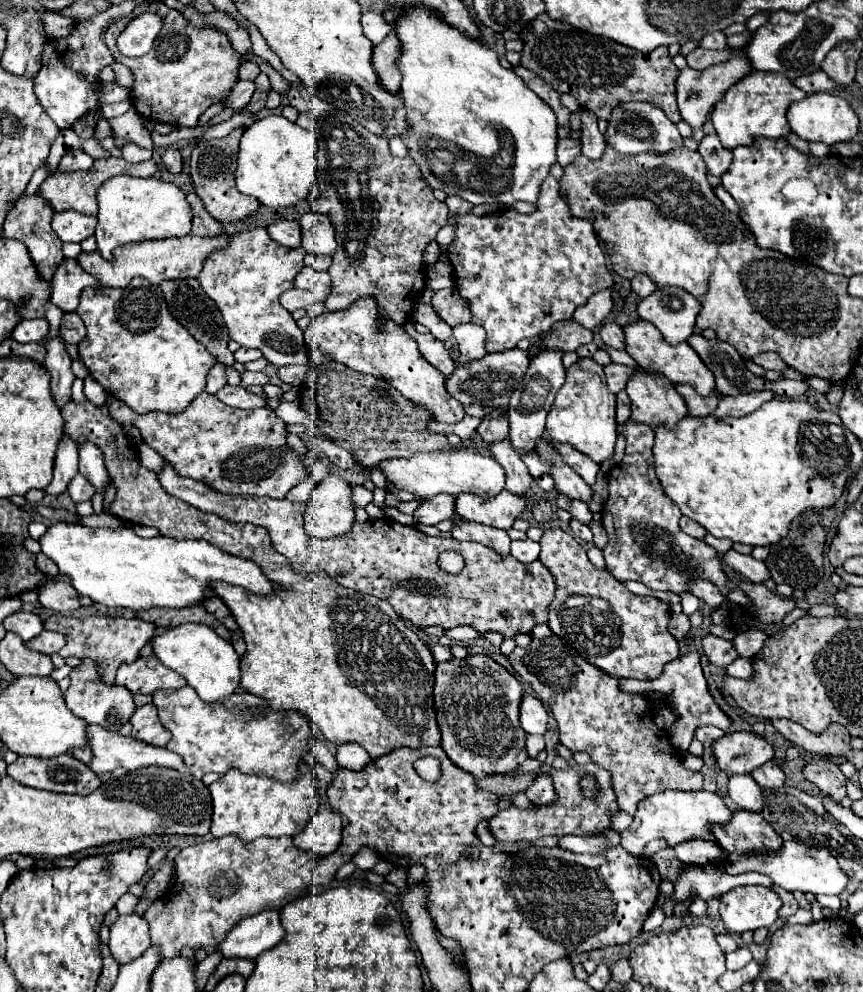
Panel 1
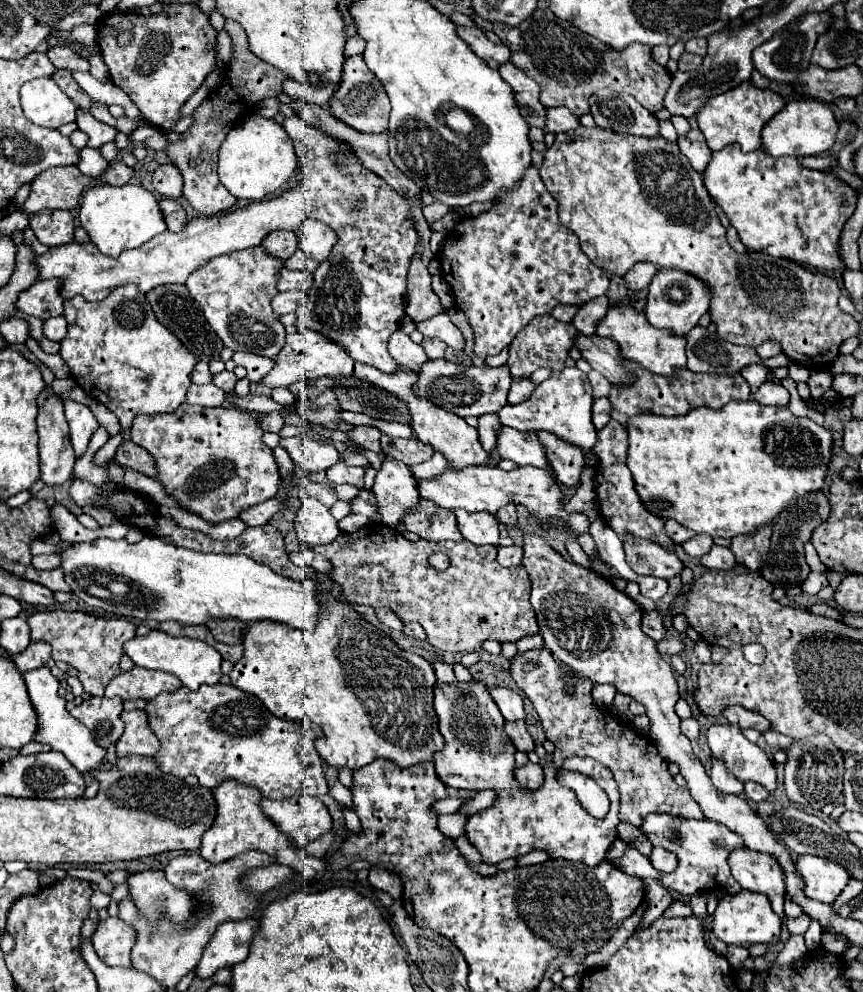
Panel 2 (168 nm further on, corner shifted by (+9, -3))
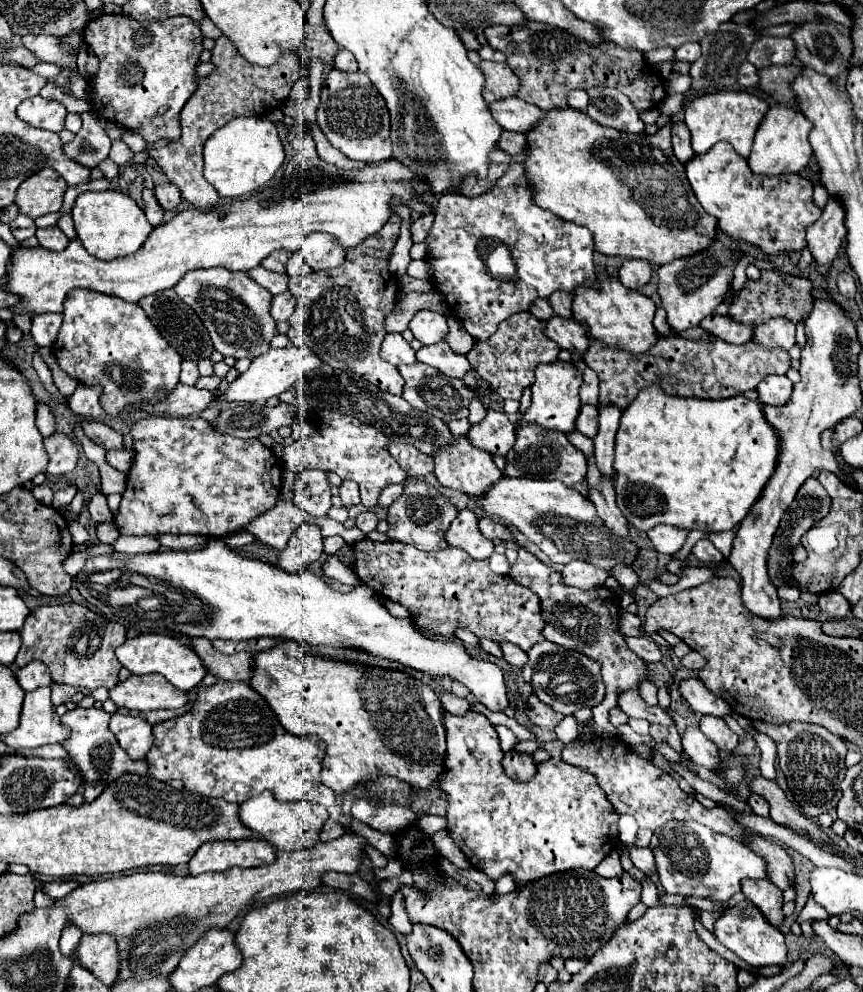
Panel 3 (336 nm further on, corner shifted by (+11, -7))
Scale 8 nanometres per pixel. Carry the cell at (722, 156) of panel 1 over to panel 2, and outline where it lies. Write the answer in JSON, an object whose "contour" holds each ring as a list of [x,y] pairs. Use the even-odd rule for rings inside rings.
{"contour":[[[691,130],[687,136],[679,136],[677,144],[697,172],[707,170],[707,162],[711,162],[711,150],[699,130]]]}

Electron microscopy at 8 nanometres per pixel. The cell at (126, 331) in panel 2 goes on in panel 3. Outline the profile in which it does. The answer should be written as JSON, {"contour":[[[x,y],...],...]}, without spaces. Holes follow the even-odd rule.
{"contour":[[[71,290],[65,300],[65,310],[63,310],[63,326],[57,334],[57,340],[51,346],[59,368],[71,376],[77,382],[87,382],[87,384],[99,384],[103,386],[103,408],[111,416],[123,414],[129,406],[141,404],[143,400],[147,402],[157,402],[165,392],[173,390],[179,384],[179,370],[181,370],[181,356],[161,334],[155,330],[155,326],[149,322],[145,312],[141,310],[139,304],[125,302],[115,296],[105,296],[93,290]]]}

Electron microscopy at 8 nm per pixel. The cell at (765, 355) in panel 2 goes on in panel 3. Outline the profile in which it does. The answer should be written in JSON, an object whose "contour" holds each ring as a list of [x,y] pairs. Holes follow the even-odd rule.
{"contour":[[[771,318],[769,322],[757,326],[753,336],[753,340],[763,348],[791,350],[795,346],[795,324],[787,318]]]}

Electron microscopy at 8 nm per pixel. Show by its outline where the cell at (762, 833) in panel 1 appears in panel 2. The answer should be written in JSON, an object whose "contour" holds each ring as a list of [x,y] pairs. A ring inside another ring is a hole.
{"contour":[[[747,846],[733,850],[727,862],[731,866],[733,878],[741,884],[741,888],[765,894],[771,900],[773,910],[785,922],[785,882],[779,862],[775,862],[771,854],[759,854],[755,850],[747,850]]]}

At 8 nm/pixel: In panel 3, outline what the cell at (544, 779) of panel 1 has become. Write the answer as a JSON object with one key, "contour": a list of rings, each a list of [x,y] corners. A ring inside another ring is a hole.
{"contour":[[[517,750],[505,752],[505,756],[503,756],[503,768],[505,768],[505,774],[509,778],[519,780],[519,782],[531,780],[535,776],[535,772],[537,772],[533,756],[531,754],[521,754]]]}

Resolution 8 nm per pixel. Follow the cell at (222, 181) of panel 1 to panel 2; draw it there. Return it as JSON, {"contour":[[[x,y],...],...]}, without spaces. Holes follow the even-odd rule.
{"contour":[[[227,20],[223,28],[233,38],[233,50],[235,50],[233,60],[227,66],[229,74],[225,78],[225,84],[201,102],[201,106],[193,112],[193,116],[195,116],[193,126],[183,134],[181,140],[169,144],[165,150],[171,158],[171,162],[179,168],[179,172],[183,176],[183,196],[203,216],[215,216],[215,214],[225,212],[237,204],[237,198],[231,196],[231,192],[227,192],[227,188],[219,182],[219,176],[215,170],[217,160],[219,160],[219,146],[223,144],[223,138],[234,126],[235,121],[232,120],[230,114],[248,110],[248,116],[250,116],[253,113],[252,105],[257,105],[261,100],[281,92],[283,90],[281,82],[287,78],[287,76],[283,76],[281,70],[273,68],[271,64],[267,64],[267,62],[255,58],[255,54],[251,54],[249,46],[247,46],[247,36],[243,34],[243,28],[237,22]]]}

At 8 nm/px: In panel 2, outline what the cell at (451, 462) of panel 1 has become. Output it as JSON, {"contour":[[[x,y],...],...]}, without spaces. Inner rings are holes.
{"contour":[[[465,466],[465,468],[447,468],[443,474],[433,476],[433,478],[423,478],[417,482],[417,490],[421,494],[421,498],[435,502],[437,506],[445,508],[445,510],[457,510],[463,508],[467,512],[497,512],[501,506],[505,506],[507,502],[515,502],[515,504],[523,504],[527,506],[529,512],[533,512],[541,526],[545,528],[545,532],[559,540],[559,542],[567,542],[569,538],[577,538],[583,532],[589,532],[589,520],[583,514],[567,514],[561,506],[561,490],[557,486],[557,482],[541,468],[533,468],[533,466],[525,466],[525,468],[517,468],[513,472],[505,472],[501,468],[491,468],[491,466]]]}

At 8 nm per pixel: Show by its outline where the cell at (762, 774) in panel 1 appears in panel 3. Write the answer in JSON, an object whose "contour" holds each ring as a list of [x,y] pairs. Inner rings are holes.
{"contour":[[[751,794],[751,798],[747,800],[747,804],[751,806],[751,810],[763,818],[769,816],[769,804],[765,802],[765,798],[761,798],[759,794]]]}

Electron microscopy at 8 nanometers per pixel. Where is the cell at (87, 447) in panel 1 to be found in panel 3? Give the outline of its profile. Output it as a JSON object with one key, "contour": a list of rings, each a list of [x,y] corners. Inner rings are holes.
{"contour":[[[79,382],[77,390],[69,398],[69,408],[75,416],[83,420],[97,420],[99,414],[103,412],[99,398],[101,398],[101,386],[89,386]]]}

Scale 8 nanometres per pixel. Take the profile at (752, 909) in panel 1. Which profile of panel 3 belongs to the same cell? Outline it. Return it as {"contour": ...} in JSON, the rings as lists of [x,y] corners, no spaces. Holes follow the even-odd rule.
{"contour":[[[743,900],[739,906],[723,912],[723,916],[715,924],[715,938],[749,966],[761,968],[761,966],[787,962],[787,946],[783,934],[775,926],[769,926],[761,910],[749,900]]]}

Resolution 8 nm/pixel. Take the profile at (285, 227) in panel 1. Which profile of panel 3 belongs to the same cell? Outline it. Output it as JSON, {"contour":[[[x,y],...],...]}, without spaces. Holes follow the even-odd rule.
{"contour":[[[281,250],[281,252],[273,252],[273,254],[269,254],[269,258],[265,258],[265,260],[261,262],[261,266],[267,268],[267,270],[271,270],[271,272],[285,274],[285,264],[287,264],[289,256],[291,256],[291,254],[285,252],[285,250]]]}

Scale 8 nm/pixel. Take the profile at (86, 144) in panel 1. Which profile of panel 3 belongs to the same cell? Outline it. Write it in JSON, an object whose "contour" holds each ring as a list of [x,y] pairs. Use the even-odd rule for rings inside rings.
{"contour":[[[115,140],[115,142],[113,142],[111,152],[109,152],[109,158],[111,158],[117,166],[127,166],[127,164],[131,164],[133,156],[135,156],[135,154],[129,150],[129,146],[127,146],[125,142],[121,142],[121,140]]]}

